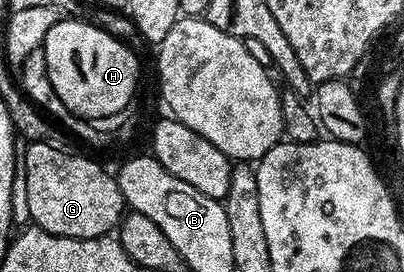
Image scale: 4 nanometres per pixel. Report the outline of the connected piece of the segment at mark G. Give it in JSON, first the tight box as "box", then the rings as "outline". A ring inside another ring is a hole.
{"box":[26,144,133,240],"outline":[[[37,144],[29,152],[26,169],[28,198],[31,215],[38,227],[74,240],[109,240],[118,237],[133,212],[122,179],[83,156],[66,156],[61,149],[53,144]]]}

